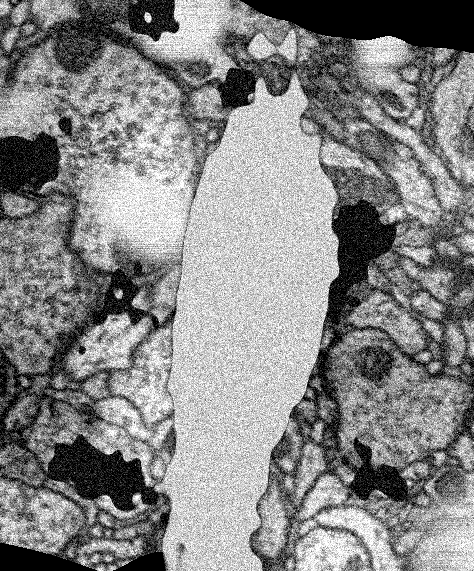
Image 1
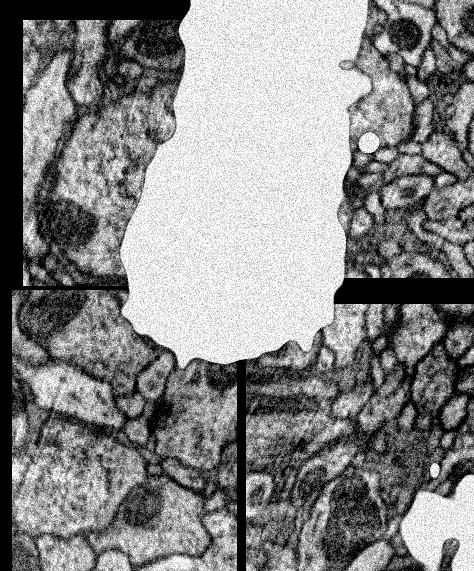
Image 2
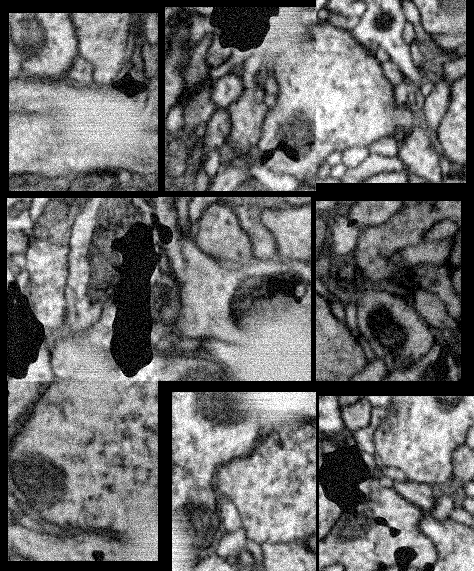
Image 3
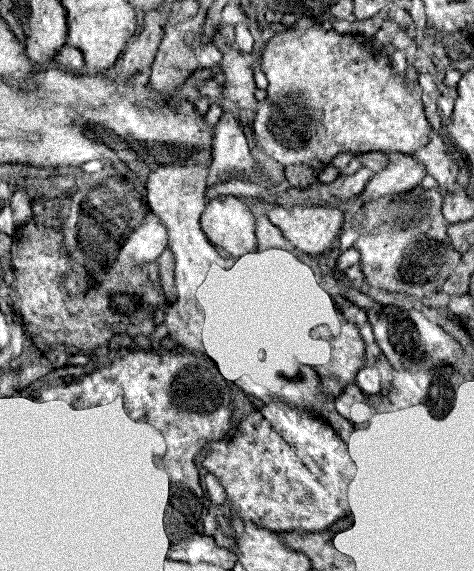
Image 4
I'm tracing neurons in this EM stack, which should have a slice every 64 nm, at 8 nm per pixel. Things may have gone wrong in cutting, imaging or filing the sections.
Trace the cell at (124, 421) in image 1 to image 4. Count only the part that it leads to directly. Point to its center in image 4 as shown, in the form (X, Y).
(368, 380)

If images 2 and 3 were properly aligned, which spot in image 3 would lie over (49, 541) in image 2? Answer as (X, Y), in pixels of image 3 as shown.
(277, 549)

